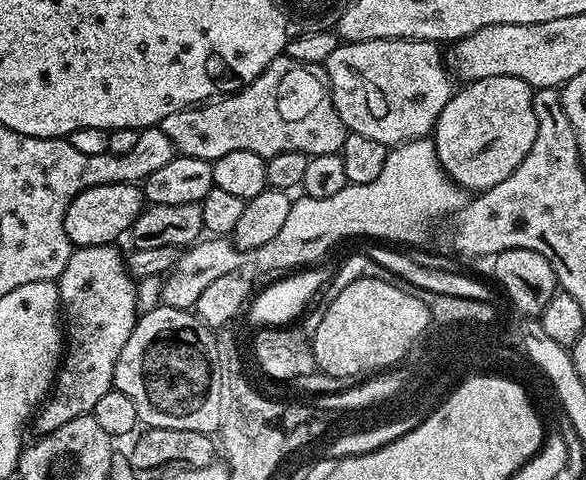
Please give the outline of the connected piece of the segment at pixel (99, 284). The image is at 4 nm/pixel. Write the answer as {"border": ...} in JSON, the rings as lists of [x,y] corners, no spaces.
{"border":[[[117,244],[75,248],[68,267],[58,276],[56,284],[66,324],[64,356],[54,388],[33,418],[35,434],[51,433],[72,419],[93,414],[96,402],[114,388],[116,361],[140,316],[137,284],[118,248]]]}

